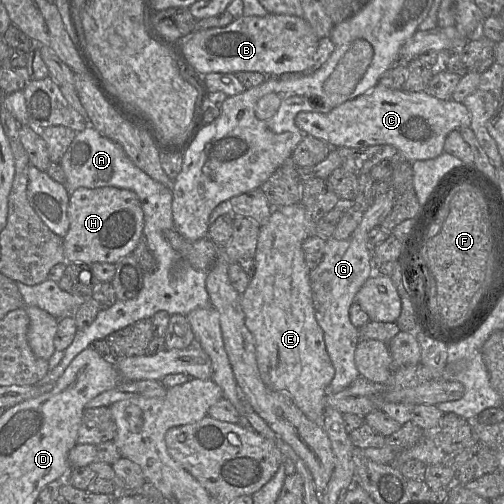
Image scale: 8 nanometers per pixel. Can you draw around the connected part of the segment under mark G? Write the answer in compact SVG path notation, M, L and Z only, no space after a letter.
M392 188L386 194L375 198L372 205L362 215L360 223L350 238L327 239L321 262L310 271L315 318L323 330L326 350L335 370L334 377L327 387L327 394L336 394L344 390L360 376L354 358L359 333L358 328L351 323L349 310L355 302L357 292L375 272L368 234L373 228L379 227L388 216L393 208L394 200Z

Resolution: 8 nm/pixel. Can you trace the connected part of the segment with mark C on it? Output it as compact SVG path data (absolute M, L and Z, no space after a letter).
M377 84L370 91L338 105L328 113L301 111L295 117L295 124L305 133L327 142L332 148L365 148L388 144L397 149L400 158L413 162L433 159L442 154L447 135L453 130L470 127L471 115L462 102L441 100L426 91L408 92Z

